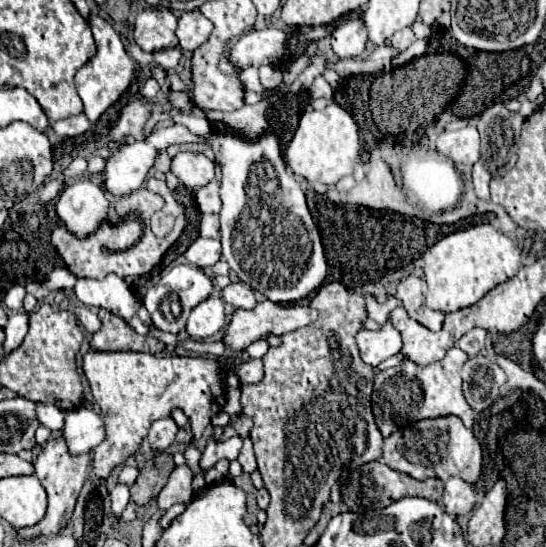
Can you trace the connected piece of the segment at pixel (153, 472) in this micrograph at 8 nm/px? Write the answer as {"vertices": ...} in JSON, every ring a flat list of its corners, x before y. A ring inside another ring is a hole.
{"vertices":[[165,451,157,453,153,459,145,461,135,485,131,487,131,499,137,505,147,505,151,499,155,499,159,495,159,491,165,487,173,467,175,467,173,457]]}

